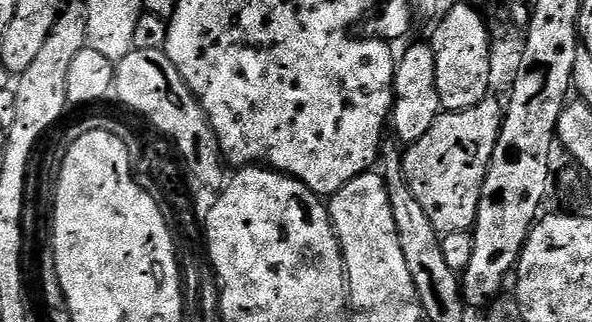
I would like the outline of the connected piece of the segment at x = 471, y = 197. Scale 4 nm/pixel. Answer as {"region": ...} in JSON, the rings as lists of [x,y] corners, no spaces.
{"region":[[[494,98],[477,102],[477,106],[469,106],[469,110],[440,111],[425,138],[406,145],[402,158],[409,190],[413,190],[429,222],[433,222],[440,234],[474,229],[481,186],[493,158],[493,146],[497,146],[501,134],[504,111],[504,105]]]}

